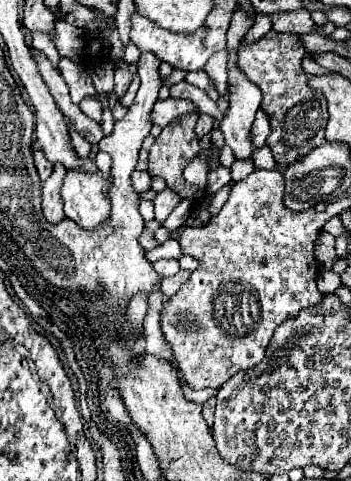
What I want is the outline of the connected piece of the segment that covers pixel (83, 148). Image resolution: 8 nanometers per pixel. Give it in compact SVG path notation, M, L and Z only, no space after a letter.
M65 119L65 123L69 129L69 133L71 135L71 139L73 141L75 150L77 151L77 153L79 153L79 156L83 158L88 157L92 147L91 144L86 139L81 137L75 131L75 128L73 127L73 125L71 125L71 123L69 123L69 121L67 121L66 119Z

